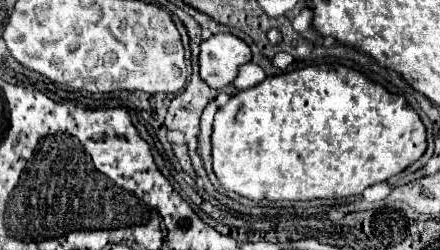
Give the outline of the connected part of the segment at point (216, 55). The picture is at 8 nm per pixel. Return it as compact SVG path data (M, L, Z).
M213 34L201 42L199 74L211 88L223 88L237 76L237 68L251 60L249 46L233 34Z

